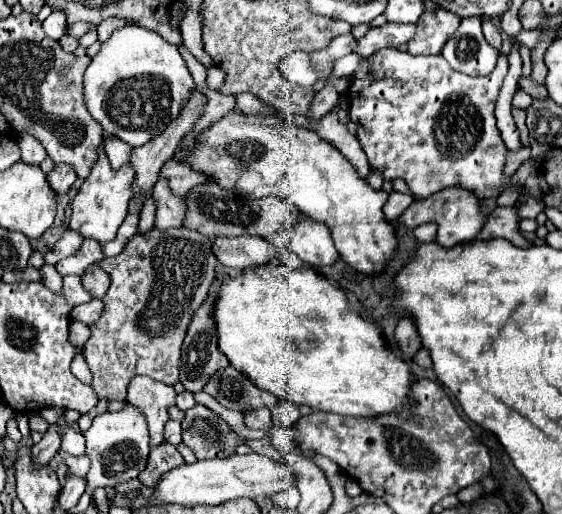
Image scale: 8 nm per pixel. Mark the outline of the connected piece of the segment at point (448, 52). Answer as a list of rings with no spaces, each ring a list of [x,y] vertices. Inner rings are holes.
[[[463,18],[453,36],[445,42],[441,56],[457,72],[469,76],[487,76],[497,62],[499,52],[485,40],[481,32],[481,18]]]

